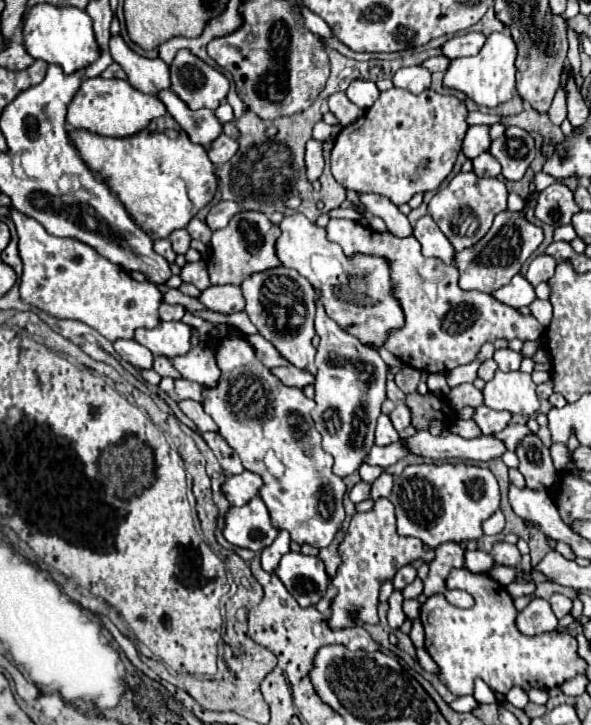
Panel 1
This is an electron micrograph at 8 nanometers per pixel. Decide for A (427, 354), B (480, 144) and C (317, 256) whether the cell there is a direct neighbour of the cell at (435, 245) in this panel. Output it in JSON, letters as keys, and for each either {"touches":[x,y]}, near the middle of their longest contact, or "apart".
{"A":{"touches":[430,256]},"B":"apart","C":"apart"}

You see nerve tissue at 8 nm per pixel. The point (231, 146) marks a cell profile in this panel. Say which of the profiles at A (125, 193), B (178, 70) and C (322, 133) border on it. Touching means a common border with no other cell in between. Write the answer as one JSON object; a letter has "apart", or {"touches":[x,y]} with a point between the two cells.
{"A":{"touches":[210,158]},"B":"apart","C":"apart"}

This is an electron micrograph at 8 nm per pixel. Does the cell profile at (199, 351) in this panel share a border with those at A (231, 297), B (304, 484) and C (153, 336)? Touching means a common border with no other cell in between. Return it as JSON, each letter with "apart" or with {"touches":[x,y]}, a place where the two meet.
{"A":"apart","B":{"touches":[218,367]},"C":{"touches":[182,354]}}

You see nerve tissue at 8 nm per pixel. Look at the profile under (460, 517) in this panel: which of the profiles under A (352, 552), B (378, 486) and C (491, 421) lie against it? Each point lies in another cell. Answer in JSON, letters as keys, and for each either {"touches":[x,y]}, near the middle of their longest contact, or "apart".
{"A":{"touches":[395,524]},"B":{"touches":[392,487]},"C":"apart"}

